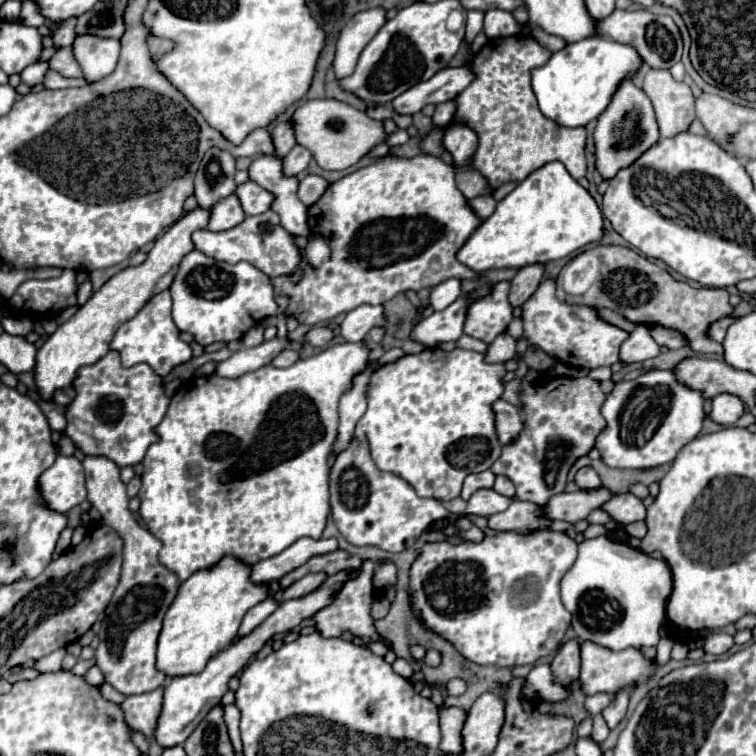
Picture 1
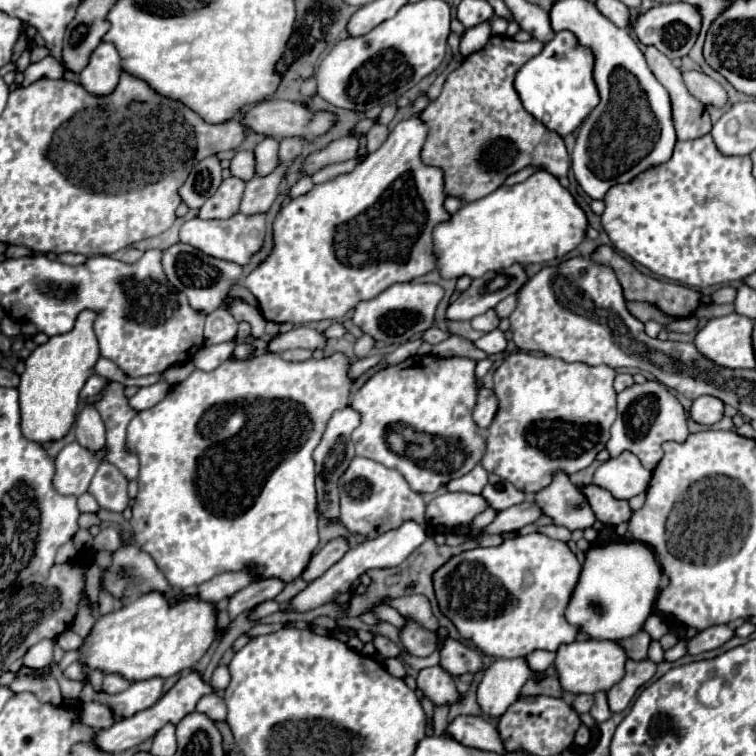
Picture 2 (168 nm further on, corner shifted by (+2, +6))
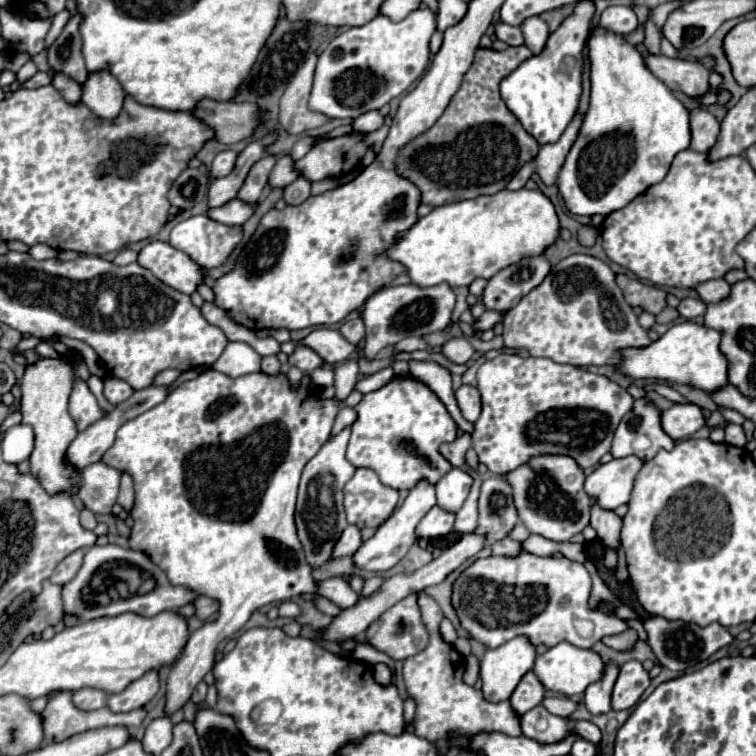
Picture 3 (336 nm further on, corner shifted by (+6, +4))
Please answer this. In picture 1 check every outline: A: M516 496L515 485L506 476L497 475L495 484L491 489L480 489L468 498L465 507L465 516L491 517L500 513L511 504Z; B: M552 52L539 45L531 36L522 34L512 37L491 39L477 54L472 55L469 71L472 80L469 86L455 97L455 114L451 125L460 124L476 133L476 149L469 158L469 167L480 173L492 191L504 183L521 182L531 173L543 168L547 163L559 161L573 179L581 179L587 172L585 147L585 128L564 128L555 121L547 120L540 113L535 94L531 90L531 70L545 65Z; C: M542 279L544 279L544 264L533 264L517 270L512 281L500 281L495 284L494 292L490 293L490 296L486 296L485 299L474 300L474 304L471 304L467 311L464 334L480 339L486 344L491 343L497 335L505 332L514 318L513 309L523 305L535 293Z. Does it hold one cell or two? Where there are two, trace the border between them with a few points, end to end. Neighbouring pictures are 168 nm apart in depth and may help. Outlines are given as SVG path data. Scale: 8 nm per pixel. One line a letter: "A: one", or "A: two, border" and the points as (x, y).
A: two, border (492, 487), (497, 492), (512, 498)
B: one
C: two, border (510, 282), (507, 299), (513, 308)

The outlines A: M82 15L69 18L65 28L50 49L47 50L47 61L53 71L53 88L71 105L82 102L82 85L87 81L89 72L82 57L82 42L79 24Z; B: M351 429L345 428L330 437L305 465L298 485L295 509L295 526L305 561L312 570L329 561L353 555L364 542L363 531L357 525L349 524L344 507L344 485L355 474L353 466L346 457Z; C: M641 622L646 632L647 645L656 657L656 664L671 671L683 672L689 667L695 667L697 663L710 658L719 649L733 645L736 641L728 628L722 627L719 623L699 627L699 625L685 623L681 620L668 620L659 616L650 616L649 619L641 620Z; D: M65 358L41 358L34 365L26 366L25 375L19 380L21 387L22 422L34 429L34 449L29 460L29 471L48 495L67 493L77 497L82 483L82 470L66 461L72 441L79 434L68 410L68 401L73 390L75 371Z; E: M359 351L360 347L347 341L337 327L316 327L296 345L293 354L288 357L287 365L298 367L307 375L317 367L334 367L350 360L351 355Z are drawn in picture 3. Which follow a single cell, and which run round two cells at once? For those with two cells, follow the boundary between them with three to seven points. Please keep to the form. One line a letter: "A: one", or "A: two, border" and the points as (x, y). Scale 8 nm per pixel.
A: two, border (53, 74), (55, 72), (62, 72), (81, 86)
B: two, border (350, 524), (333, 545), (332, 559)
C: one
D: one
E: two, border (300, 344), (306, 344), (325, 364)

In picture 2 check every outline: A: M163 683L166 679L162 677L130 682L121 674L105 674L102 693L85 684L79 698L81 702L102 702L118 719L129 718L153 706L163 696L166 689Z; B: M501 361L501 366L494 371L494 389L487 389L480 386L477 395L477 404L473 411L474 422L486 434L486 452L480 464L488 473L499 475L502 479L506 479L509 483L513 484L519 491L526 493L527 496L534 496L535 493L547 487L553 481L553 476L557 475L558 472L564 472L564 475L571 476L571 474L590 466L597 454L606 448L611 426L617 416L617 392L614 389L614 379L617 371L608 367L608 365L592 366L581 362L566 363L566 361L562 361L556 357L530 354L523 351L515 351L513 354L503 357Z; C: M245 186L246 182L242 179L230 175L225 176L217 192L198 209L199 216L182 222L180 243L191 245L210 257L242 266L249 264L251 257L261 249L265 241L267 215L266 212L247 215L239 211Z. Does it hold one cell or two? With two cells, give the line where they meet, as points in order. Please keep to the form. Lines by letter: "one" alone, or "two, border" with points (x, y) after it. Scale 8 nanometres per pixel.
A: two, border (132, 682), (128, 687), (119, 692), (113, 694), (102, 692)
B: two, border (493, 389), (498, 403), (498, 410), (494, 419), (484, 430)
C: two, border (240, 212), (221, 219), (203, 219), (197, 216)

